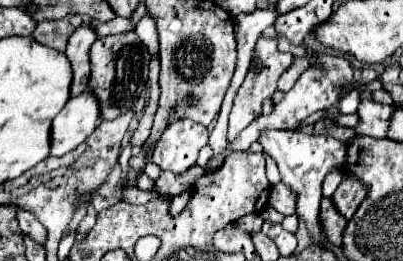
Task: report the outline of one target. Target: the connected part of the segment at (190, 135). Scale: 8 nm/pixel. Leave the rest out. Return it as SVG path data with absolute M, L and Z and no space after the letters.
M191 120L173 122L157 142L153 152L153 162L161 170L171 170L175 174L187 170L195 164L199 150L207 144L209 130Z

